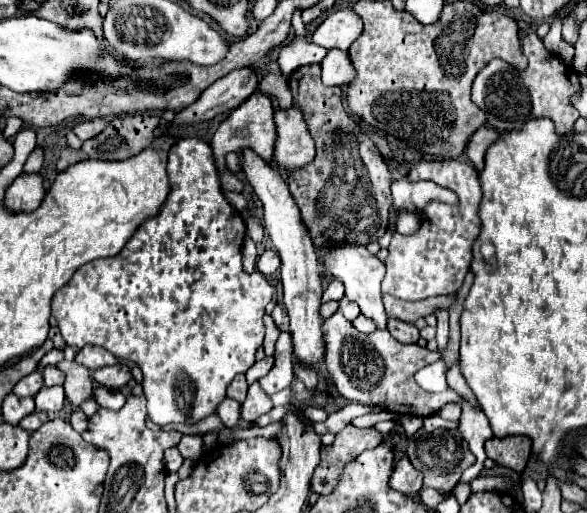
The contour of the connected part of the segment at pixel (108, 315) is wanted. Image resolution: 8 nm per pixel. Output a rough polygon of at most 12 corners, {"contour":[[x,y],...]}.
{"contour":[[211,145],[51,301],[75,349],[143,371],[155,425],[199,423],[263,345],[273,287]]}

